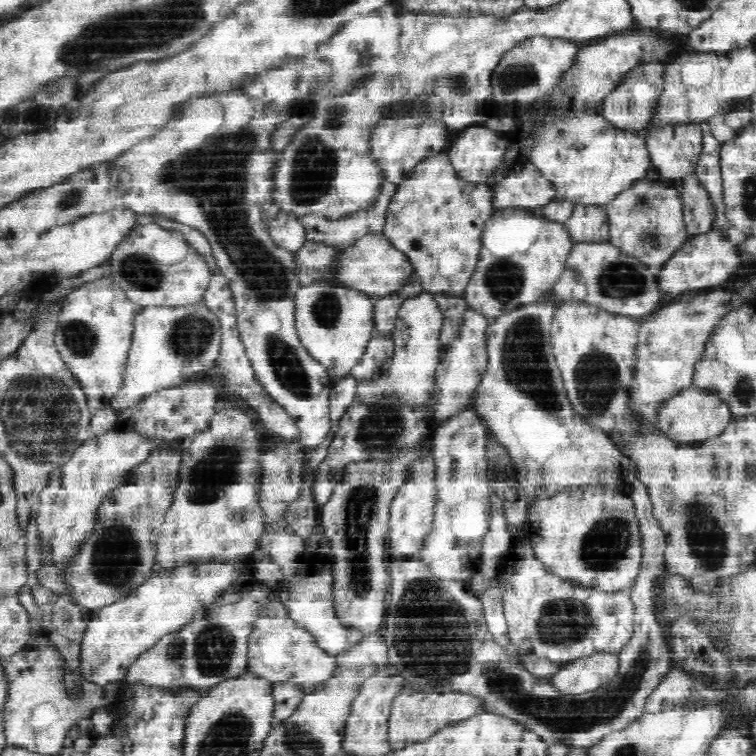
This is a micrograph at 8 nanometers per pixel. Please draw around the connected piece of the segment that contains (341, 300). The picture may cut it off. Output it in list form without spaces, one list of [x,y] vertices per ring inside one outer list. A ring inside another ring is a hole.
[[[320,280],[301,286],[296,293],[295,325],[306,350],[336,380],[351,374],[377,330],[375,325],[375,298],[363,290]]]

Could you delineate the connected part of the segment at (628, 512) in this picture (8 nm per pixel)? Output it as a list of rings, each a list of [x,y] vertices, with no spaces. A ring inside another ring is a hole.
[[[604,482],[604,490],[596,490],[590,484],[570,486],[548,498],[540,498],[528,508],[528,524],[531,546],[535,556],[556,576],[571,578],[582,586],[593,586],[600,590],[627,590],[639,572],[642,560],[640,522],[636,517],[635,500],[625,494],[620,485]],[[604,492],[604,500],[596,500]]]

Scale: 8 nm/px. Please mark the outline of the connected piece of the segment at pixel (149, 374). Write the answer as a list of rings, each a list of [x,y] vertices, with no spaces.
[[[204,302],[180,304],[180,306],[144,306],[133,320],[134,332],[125,364],[125,378],[120,394],[113,400],[116,407],[130,407],[150,394],[165,387],[187,382],[199,373],[207,372],[216,366],[221,351],[221,326],[216,314]]]

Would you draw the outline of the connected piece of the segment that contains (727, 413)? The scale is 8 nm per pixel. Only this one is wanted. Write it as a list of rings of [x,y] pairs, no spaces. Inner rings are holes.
[[[694,385],[668,401],[660,412],[661,432],[678,443],[698,443],[712,438],[720,434],[733,420],[732,407],[716,391]]]

